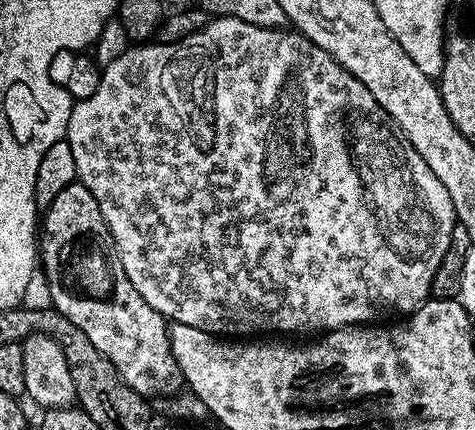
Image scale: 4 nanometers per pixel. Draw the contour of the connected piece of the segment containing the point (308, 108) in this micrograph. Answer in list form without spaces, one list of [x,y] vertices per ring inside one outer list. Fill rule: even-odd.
[[[215,16],[208,21],[205,28],[193,32],[193,36],[180,42],[155,40],[150,44],[132,45],[121,56],[117,56],[117,60],[113,60],[113,64],[102,67],[97,92],[93,92],[93,96],[88,98],[78,99],[72,105],[65,139],[73,150],[76,179],[82,182],[85,188],[89,188],[89,192],[93,192],[93,196],[101,208],[101,216],[113,236],[115,247],[119,249],[119,255],[123,258],[125,276],[129,276],[133,288],[137,288],[137,292],[141,292],[145,304],[149,304],[149,308],[153,308],[172,323],[189,324],[189,328],[201,328],[216,336],[243,336],[239,334],[279,336],[275,334],[295,333],[319,336],[328,330],[340,330],[343,326],[374,323],[379,320],[375,318],[381,317],[382,314],[410,316],[428,298],[432,297],[433,276],[437,276],[437,268],[441,268],[441,260],[445,260],[445,252],[449,252],[453,228],[457,224],[453,200],[449,200],[449,192],[445,188],[445,184],[441,184],[441,180],[437,180],[437,176],[433,176],[429,164],[425,164],[425,160],[421,160],[417,148],[413,148],[413,144],[409,144],[409,140],[403,135],[399,125],[387,115],[385,108],[381,108],[377,104],[377,100],[373,100],[369,88],[365,88],[365,84],[361,84],[361,80],[357,80],[348,70],[341,68],[341,64],[337,64],[337,60],[333,60],[321,48],[314,46],[303,34],[292,32],[287,28],[270,30],[261,28],[257,24],[245,24],[245,20]]]

